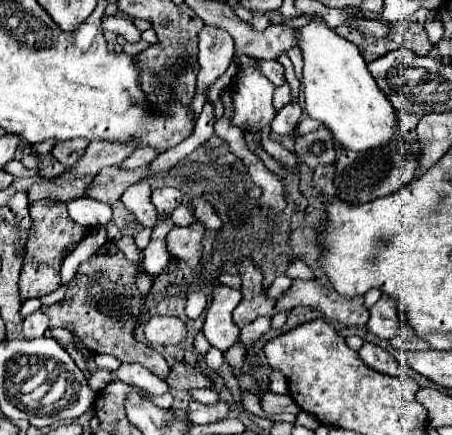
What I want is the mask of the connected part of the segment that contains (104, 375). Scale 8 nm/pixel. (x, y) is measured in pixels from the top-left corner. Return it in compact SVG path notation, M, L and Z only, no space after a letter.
M97 369L95 373L87 375L87 383L89 383L89 389L93 391L103 391L109 383L111 383L111 377L113 377L113 371L109 369Z

